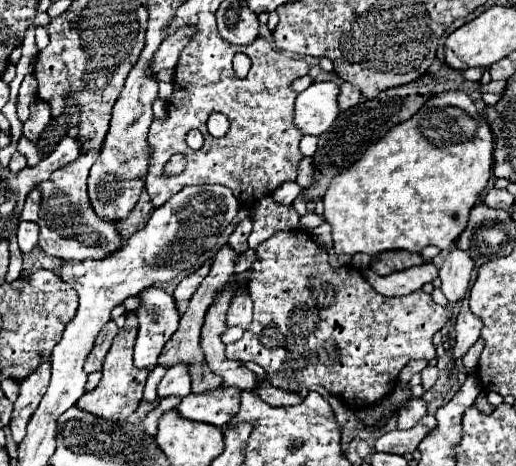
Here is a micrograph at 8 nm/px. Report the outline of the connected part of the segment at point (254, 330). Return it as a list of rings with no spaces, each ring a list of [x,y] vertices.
[[[280,231],[266,243],[260,243],[246,287],[254,301],[254,321],[240,341],[226,345],[226,357],[242,363],[258,363],[268,373],[268,383],[282,391],[296,393],[298,389],[320,385],[352,407],[370,407],[388,395],[408,361],[432,359],[436,355],[432,335],[448,321],[448,309],[436,305],[432,295],[424,291],[414,291],[404,297],[384,297],[352,265],[330,267],[328,252],[306,231]]]

